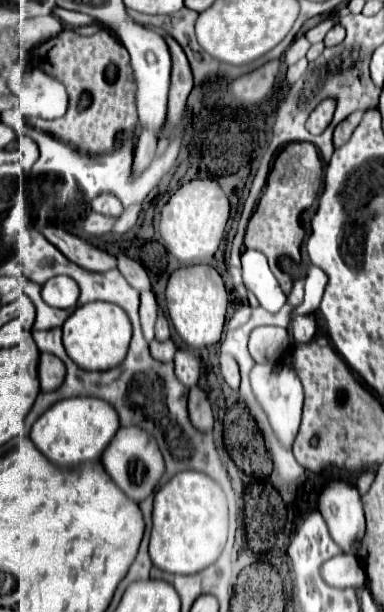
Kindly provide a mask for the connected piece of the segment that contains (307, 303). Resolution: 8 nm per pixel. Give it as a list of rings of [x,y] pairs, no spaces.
[[[309,265],[309,271],[307,271],[307,283],[305,283],[305,301],[303,301],[303,305],[299,305],[299,307],[293,309],[290,315],[291,320],[295,315],[315,313],[315,311],[319,309],[319,303],[321,303],[323,297],[325,283],[327,283],[327,275],[325,275],[319,267]]]

